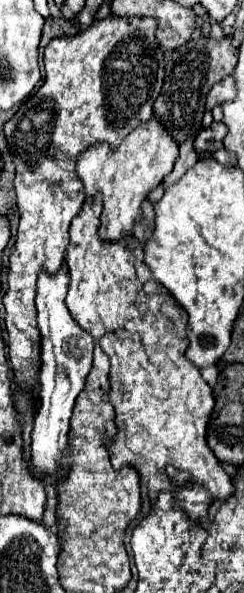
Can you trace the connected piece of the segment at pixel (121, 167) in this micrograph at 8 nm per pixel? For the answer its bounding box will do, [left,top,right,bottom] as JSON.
[77,117,179,241]

